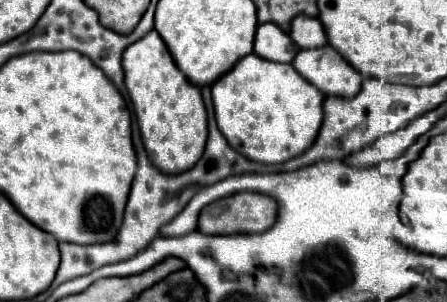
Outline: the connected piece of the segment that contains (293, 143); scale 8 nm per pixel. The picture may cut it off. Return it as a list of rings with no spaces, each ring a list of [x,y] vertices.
[[[255,54],[243,56],[227,76],[221,76],[211,94],[219,130],[239,154],[255,162],[279,164],[303,154],[323,122],[323,92],[307,84],[293,64],[275,64]]]

